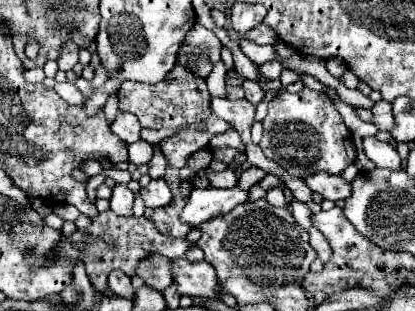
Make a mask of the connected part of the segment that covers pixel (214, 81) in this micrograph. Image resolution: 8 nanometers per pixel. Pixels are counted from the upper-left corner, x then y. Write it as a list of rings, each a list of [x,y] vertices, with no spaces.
[[[217,61],[217,63],[213,65],[213,71],[211,71],[209,77],[205,79],[211,95],[225,97],[225,75],[227,75],[227,71],[229,71],[229,69],[227,69],[227,65],[225,65],[223,61]]]

